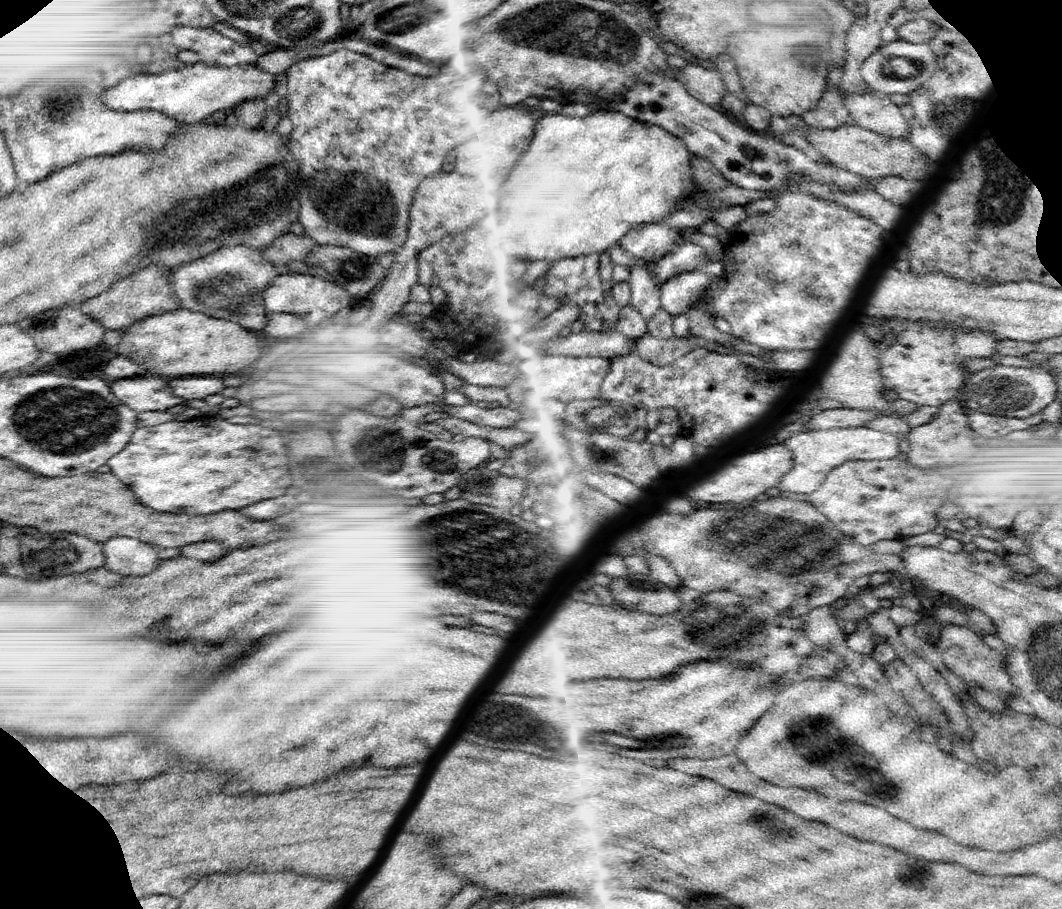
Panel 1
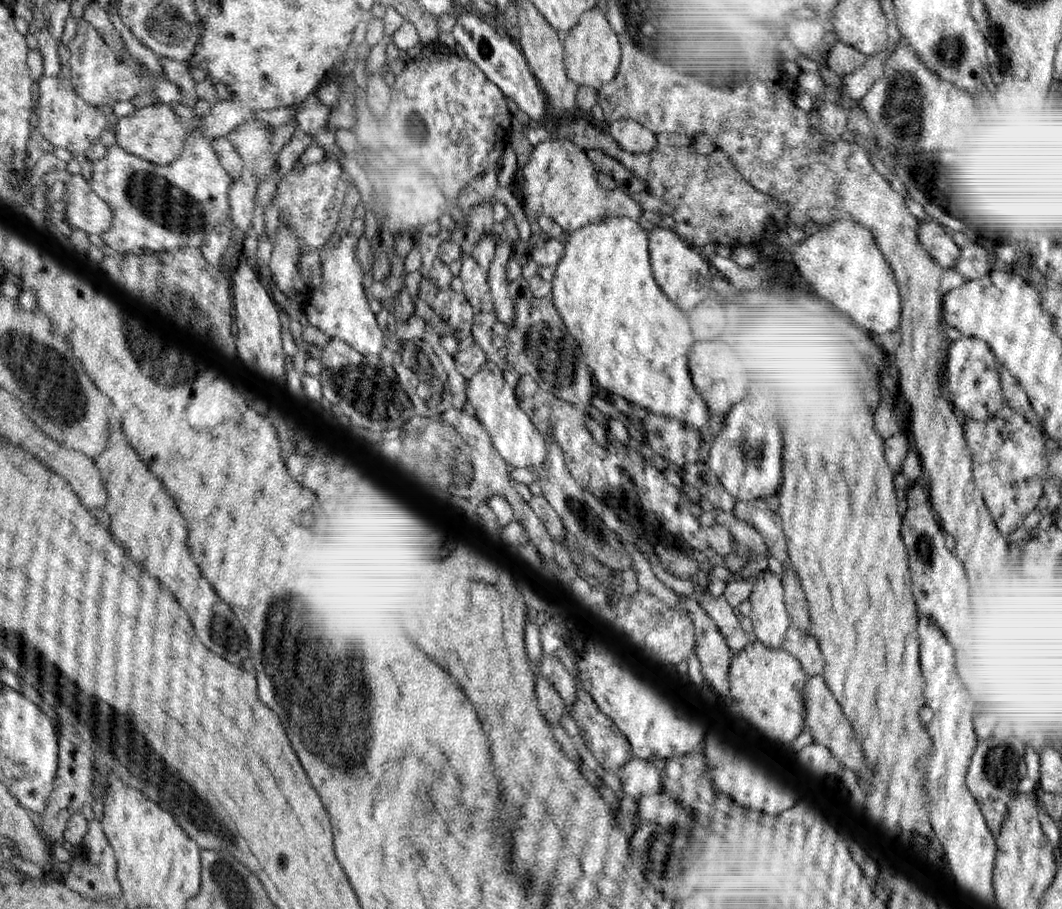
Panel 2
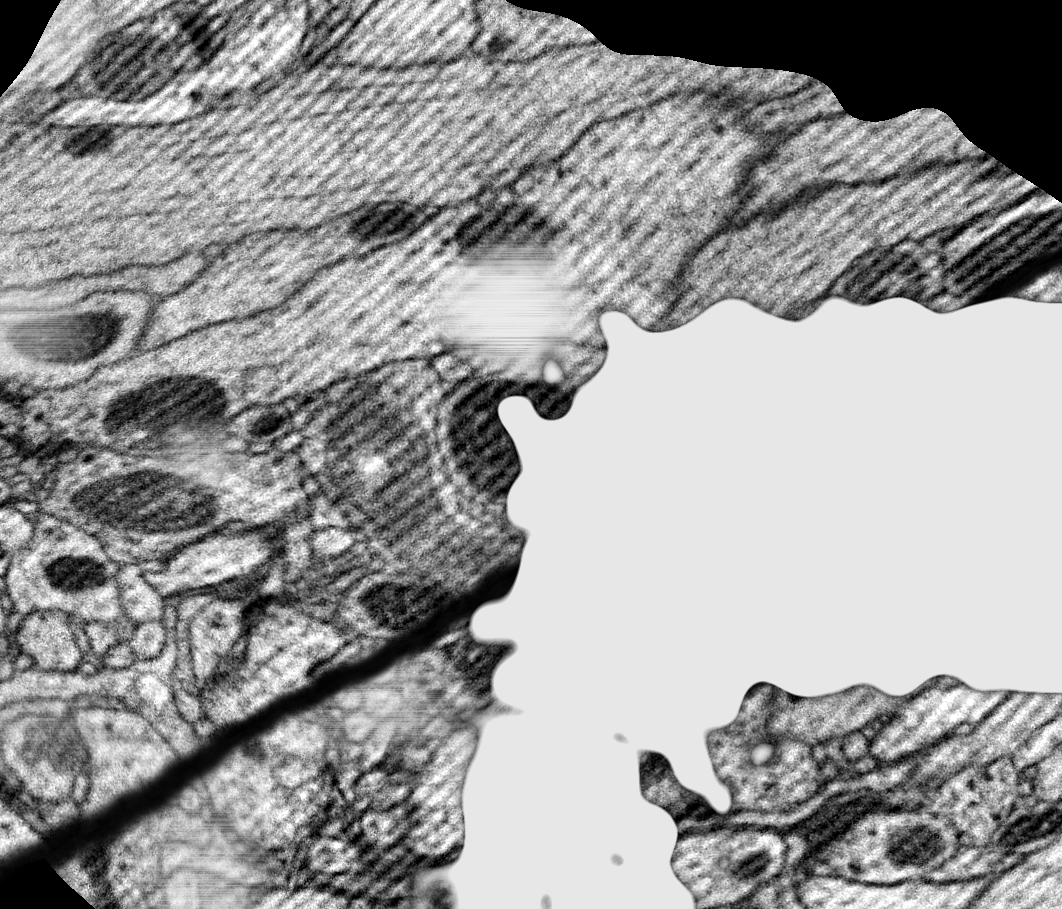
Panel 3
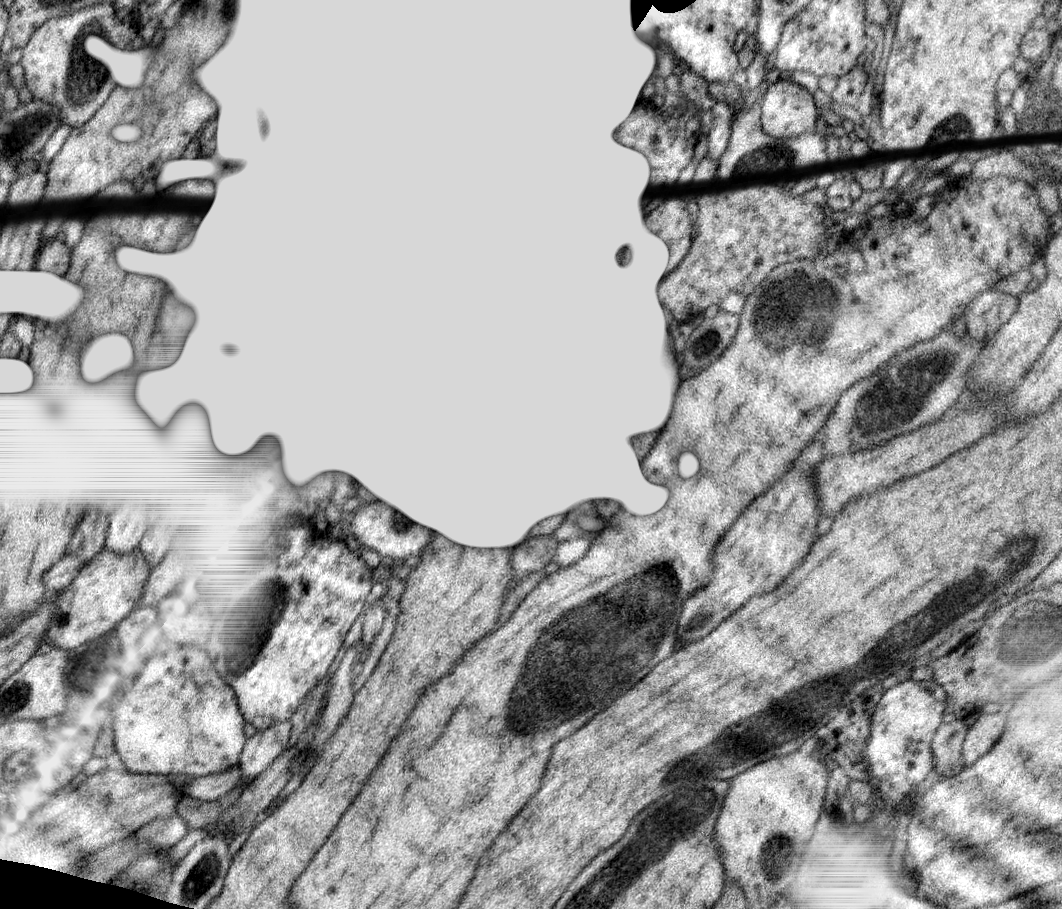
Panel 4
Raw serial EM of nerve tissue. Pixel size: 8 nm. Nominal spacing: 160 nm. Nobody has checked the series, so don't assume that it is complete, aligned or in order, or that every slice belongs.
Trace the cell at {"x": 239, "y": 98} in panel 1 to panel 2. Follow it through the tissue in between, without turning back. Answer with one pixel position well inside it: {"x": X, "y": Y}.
{"x": 939, "y": 588}

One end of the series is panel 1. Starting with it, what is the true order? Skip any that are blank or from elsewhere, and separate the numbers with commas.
1, 3, 2, 4

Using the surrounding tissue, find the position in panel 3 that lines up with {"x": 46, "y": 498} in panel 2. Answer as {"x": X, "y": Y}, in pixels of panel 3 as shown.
{"x": 177, "y": 247}

